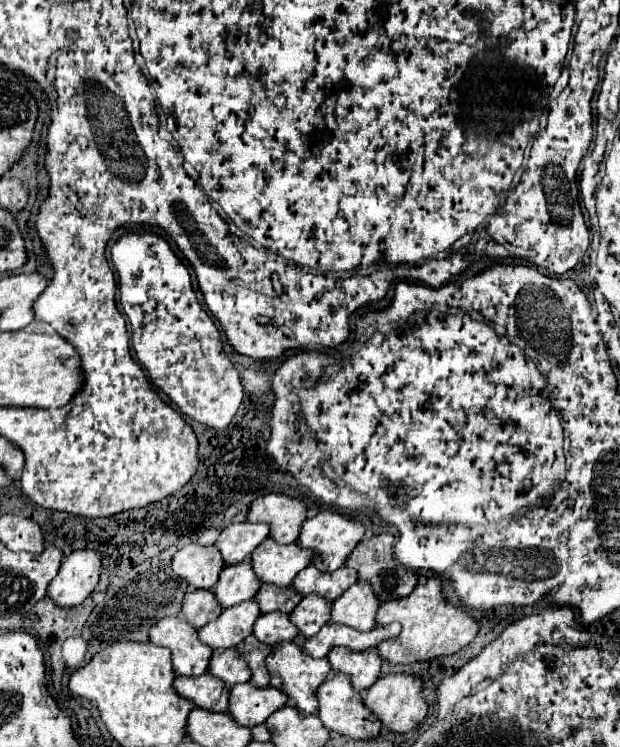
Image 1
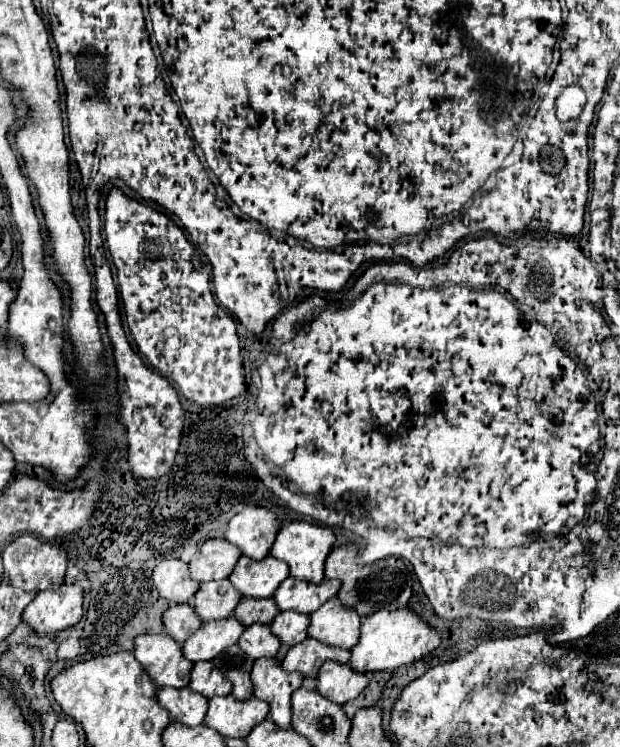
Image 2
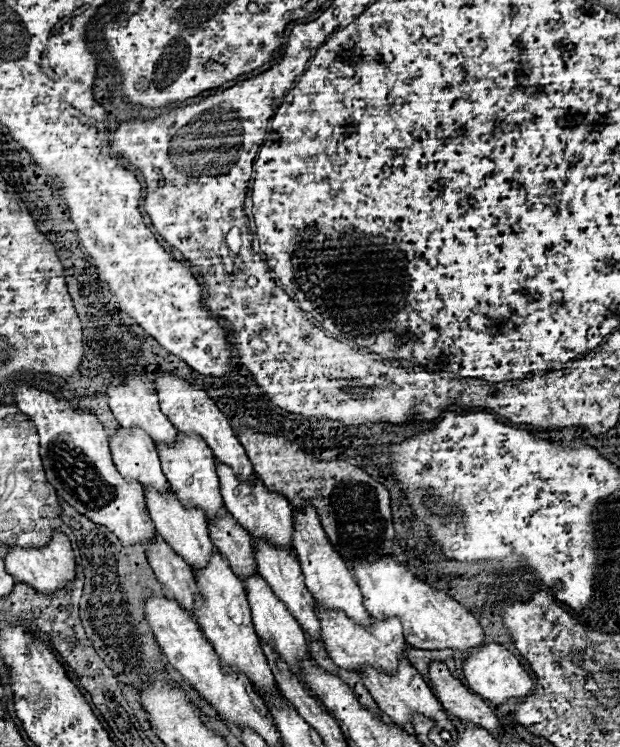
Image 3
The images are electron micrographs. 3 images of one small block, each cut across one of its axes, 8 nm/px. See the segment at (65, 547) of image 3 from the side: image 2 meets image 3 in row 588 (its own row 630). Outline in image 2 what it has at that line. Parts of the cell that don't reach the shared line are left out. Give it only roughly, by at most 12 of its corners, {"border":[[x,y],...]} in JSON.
{"border":[[82,588],[42,590],[22,620],[38,634],[80,622]]}

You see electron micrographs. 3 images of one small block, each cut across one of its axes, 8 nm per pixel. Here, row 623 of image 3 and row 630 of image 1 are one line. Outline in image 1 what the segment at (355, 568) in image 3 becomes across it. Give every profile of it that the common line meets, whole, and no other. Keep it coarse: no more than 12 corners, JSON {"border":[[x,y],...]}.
{"border":[[438,578],[382,602],[376,626],[400,622],[376,646],[390,664],[454,654],[478,634],[446,604]]}

